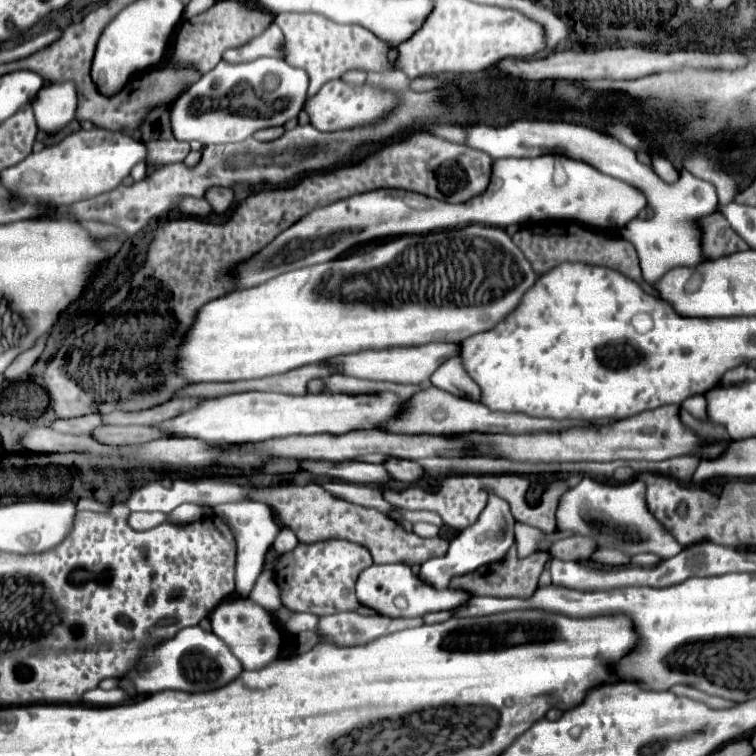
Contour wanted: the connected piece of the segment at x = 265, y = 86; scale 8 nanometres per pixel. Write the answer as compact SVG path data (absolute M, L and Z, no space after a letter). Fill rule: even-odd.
M260 57L242 65L228 65L220 61L180 99L174 101L172 133L180 141L200 141L202 145L238 143L248 139L258 129L284 125L288 119L296 117L306 101L306 89L306 73L302 69L290 67L278 57ZM276 89L280 89L280 95L274 95Z

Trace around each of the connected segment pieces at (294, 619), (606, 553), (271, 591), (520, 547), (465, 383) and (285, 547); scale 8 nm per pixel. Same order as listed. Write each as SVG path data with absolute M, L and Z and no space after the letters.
M292 613L288 617L288 621L284 621L282 625L284 625L286 633L298 633L302 629L314 629L316 621L318 621L318 617L310 615L310 613Z
M598 547L598 551L592 553L592 561L602 563L602 565L626 565L630 563L630 555L616 551L616 549L608 549L608 547Z
M262 571L252 593L250 593L250 599L256 601L258 605L262 605L264 609L268 611L278 611L282 607L280 603L280 591L278 591L278 585L274 581L274 573L272 571Z
M519 522L515 523L514 535L518 557L520 558L525 558L537 552L542 541L554 541L554 539L558 539L558 535L554 535L554 533L546 535L540 529L534 529L534 527Z
M458 357L446 359L430 377L432 385L446 389L448 393L454 393L458 397L466 397L470 401L478 401L480 387L470 379L470 375L464 371L462 361Z
M282 527L272 547L276 549L276 553L288 553L288 551L292 551L296 547L296 543L298 543L298 539L296 539L294 531L290 527Z

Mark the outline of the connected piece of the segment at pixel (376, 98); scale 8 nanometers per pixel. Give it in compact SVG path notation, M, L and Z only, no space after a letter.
M330 81L326 83L318 95L310 97L306 101L306 113L310 115L310 123L320 129L320 131L338 131L338 129L350 129L356 125L364 125L370 121L376 121L378 117L386 115L390 109L394 109L396 105L396 95L386 93L378 87L370 87L370 85L348 85L344 81Z

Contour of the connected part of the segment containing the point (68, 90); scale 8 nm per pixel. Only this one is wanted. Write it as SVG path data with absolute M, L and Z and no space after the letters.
M72 81L44 85L32 101L36 123L42 131L60 131L74 119L76 87Z

